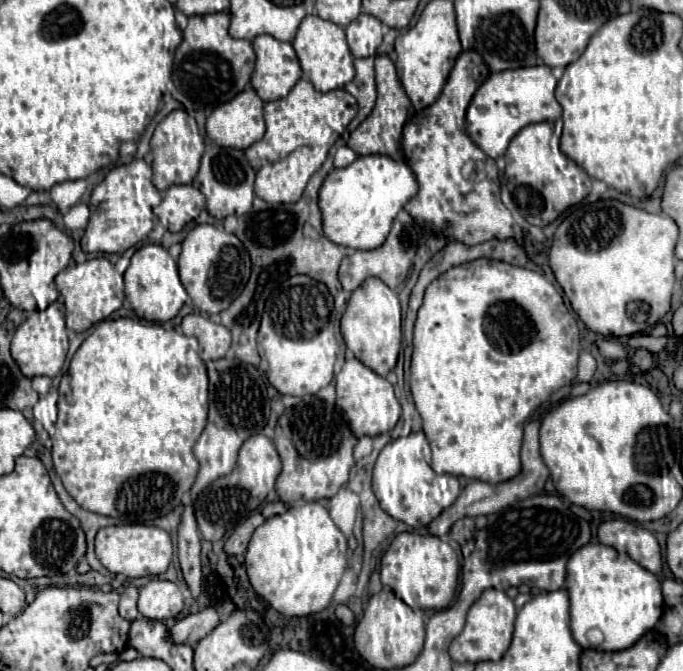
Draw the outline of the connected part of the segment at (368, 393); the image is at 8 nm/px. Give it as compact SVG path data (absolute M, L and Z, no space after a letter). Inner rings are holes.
M358 359L346 361L342 371L336 375L336 409L342 415L342 419L350 425L356 437L364 435L376 437L380 433L386 433L394 429L400 417L400 401L394 395L392 383L388 383L384 377L368 369Z

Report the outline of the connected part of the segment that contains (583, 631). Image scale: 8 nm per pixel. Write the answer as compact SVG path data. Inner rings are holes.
M588 543L584 547L580 547L570 559L568 559L568 577L566 577L566 589L570 593L570 629L572 629L572 637L576 639L576 643L586 649L592 647L588 641L588 631L590 629L600 629L604 635L604 643L602 649L604 651L620 651L620 649L628 649L632 647L646 631L650 631L658 619L662 617L664 611L664 597L662 597L662 587L660 587L660 579L650 573L648 569L644 569L642 565L638 565L636 561L632 561L626 553L618 553L612 547L606 547L602 543Z

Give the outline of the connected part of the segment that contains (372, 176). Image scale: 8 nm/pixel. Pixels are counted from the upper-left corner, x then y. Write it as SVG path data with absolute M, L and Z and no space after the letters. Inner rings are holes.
M386 155L358 157L344 169L332 169L320 187L320 211L324 235L342 247L376 249L388 237L398 211L416 197L416 177L406 163L398 163Z

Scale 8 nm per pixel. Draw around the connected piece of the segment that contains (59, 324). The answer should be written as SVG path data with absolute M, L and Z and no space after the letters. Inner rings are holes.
M60 301L51 304L44 311L34 311L28 315L28 319L16 329L12 337L12 357L20 365L20 371L26 377L46 375L56 377L66 361L68 353L68 335L66 335L65 309Z

